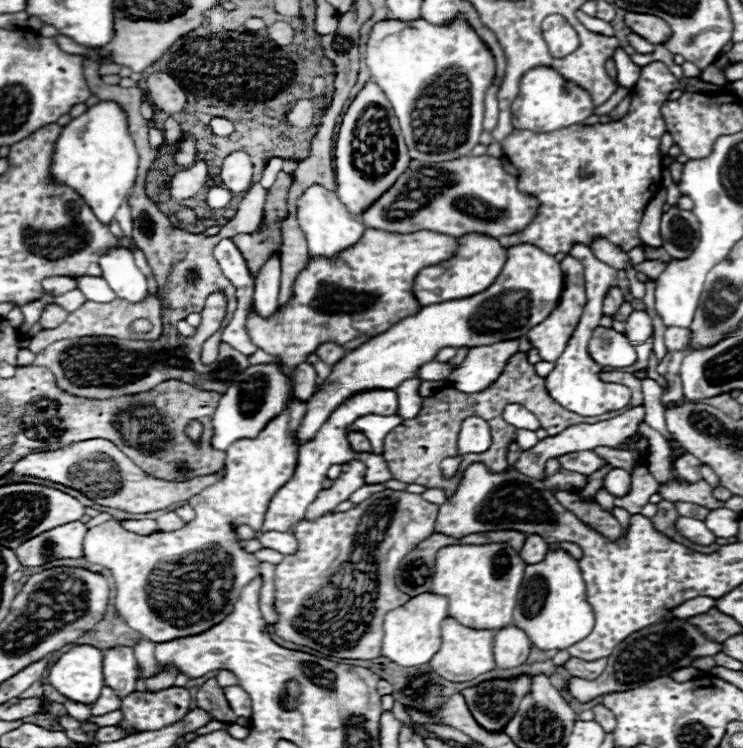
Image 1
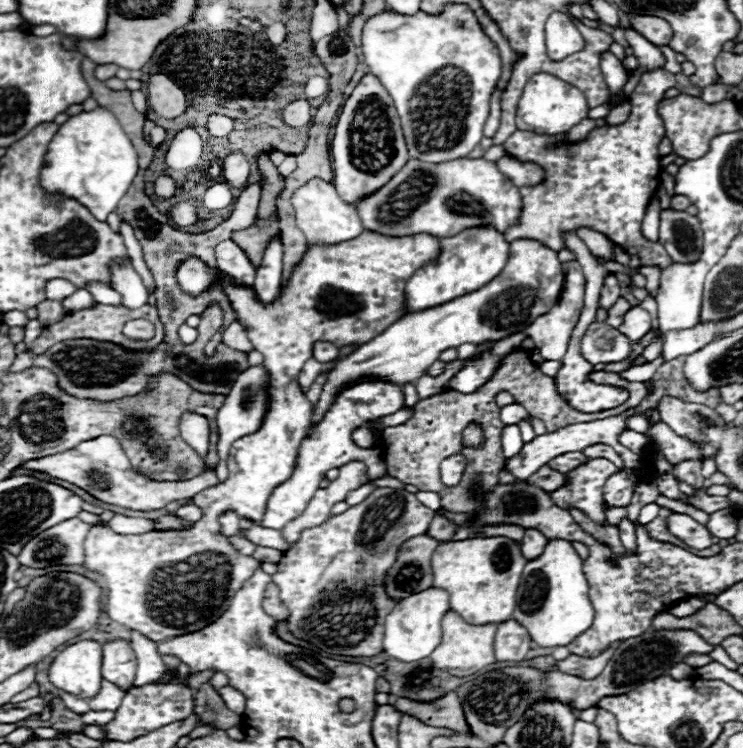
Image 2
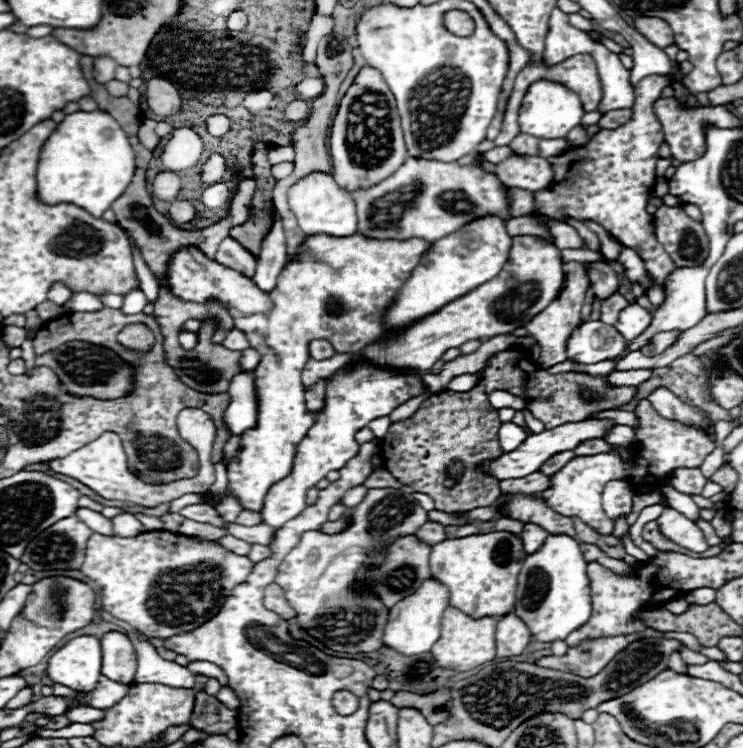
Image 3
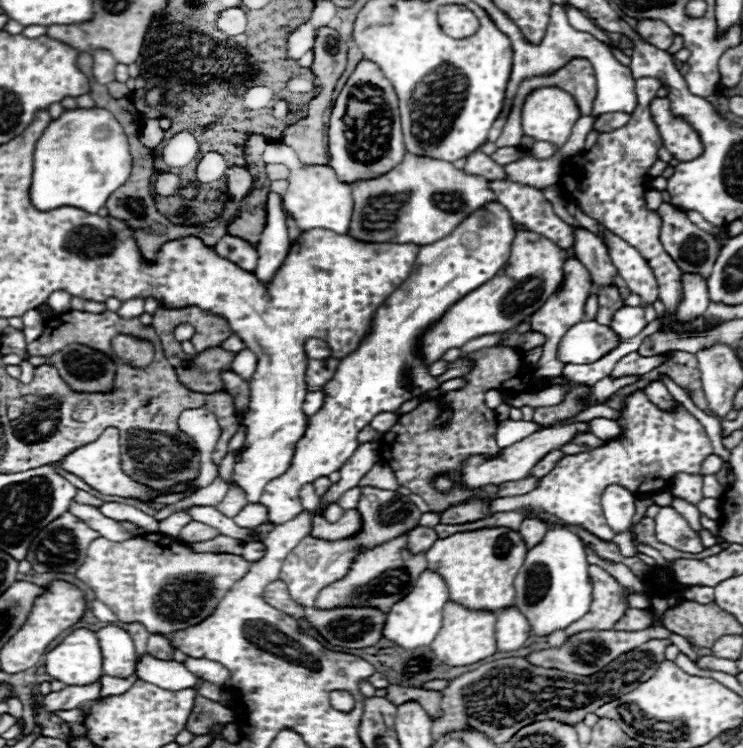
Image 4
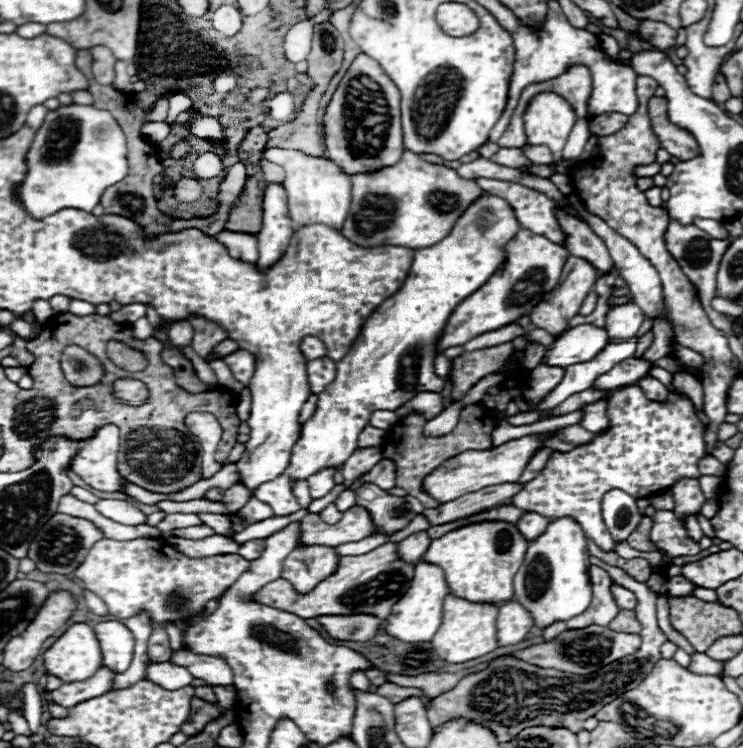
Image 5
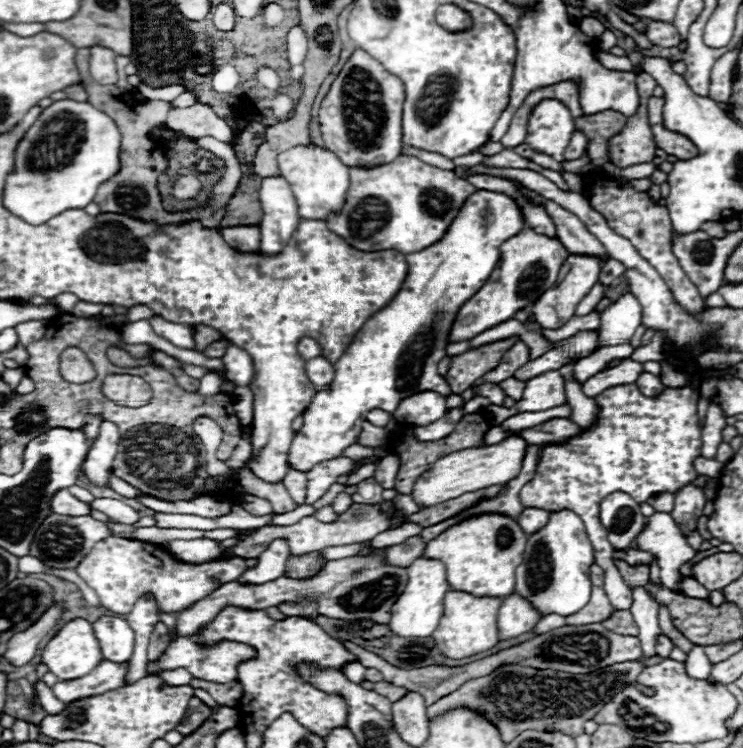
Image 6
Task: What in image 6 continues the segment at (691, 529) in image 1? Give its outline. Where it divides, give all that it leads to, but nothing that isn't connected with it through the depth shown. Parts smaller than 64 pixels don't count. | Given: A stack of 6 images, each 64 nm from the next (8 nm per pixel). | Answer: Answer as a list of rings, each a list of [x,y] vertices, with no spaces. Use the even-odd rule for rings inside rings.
[[[656,512],[648,518],[646,530],[638,536],[638,546],[658,556],[662,582],[668,588],[676,586],[682,576],[680,566],[696,554],[668,512]]]

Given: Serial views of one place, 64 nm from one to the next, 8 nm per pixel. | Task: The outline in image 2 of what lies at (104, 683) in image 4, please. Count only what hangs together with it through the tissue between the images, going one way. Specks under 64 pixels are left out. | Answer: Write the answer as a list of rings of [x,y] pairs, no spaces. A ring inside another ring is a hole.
[[[104,682],[100,686],[100,694],[96,694],[92,700],[88,700],[90,704],[90,710],[94,712],[102,712],[102,710],[116,710],[124,698],[126,692],[122,692],[120,688],[112,686],[112,684],[106,684],[108,688],[104,688]]]

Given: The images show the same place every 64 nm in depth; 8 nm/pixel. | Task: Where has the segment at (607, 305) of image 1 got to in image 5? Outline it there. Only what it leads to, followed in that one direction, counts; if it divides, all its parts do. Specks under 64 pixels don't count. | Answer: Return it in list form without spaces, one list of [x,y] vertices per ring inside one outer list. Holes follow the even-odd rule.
[[[558,212],[558,222],[562,230],[566,232],[566,248],[572,256],[590,260],[590,264],[598,270],[598,274],[608,274],[612,270],[612,258],[608,254],[608,248],[604,242],[588,228],[588,224],[576,220],[574,216],[566,212]]]

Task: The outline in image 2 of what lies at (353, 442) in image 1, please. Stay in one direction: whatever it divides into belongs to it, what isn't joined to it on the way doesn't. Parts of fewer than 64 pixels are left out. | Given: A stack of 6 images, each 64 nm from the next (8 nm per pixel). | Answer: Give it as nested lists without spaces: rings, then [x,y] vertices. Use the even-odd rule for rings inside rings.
[[[360,426],[352,432],[352,440],[358,448],[372,448],[374,440],[372,440],[372,432],[366,426]]]

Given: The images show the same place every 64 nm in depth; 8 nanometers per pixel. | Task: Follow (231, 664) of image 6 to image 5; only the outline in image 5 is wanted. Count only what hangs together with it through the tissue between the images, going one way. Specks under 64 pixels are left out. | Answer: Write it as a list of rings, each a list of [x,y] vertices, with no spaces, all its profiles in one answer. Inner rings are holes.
[[[182,648],[180,652],[172,654],[170,662],[188,668],[194,678],[204,680],[208,684],[214,684],[214,686],[230,686],[232,684],[232,670],[222,658],[200,656],[200,654],[194,654],[194,652]]]

